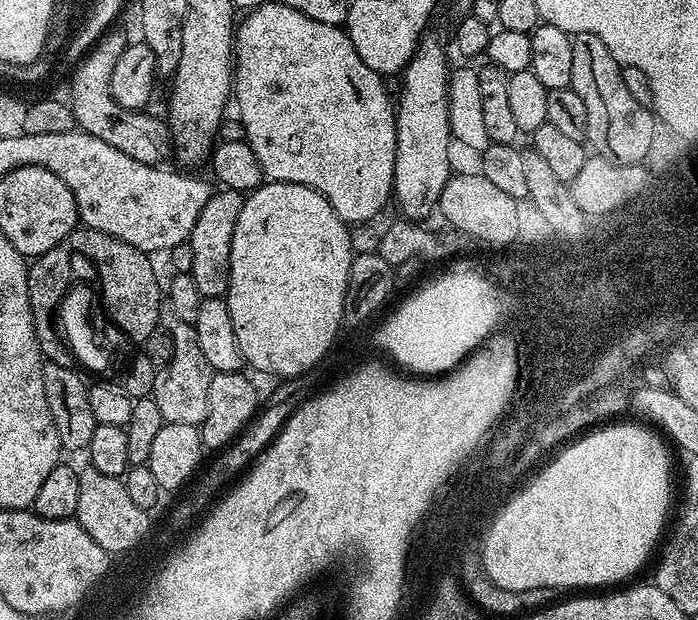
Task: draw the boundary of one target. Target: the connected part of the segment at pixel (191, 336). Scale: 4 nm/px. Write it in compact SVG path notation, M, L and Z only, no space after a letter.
M173 323L172 328L172 357L168 365L156 373L156 381L152 383L150 399L158 402L158 410L162 410L165 424L194 424L201 425L206 418L206 410L210 410L210 382L212 367L202 355L198 347L196 329L193 325Z

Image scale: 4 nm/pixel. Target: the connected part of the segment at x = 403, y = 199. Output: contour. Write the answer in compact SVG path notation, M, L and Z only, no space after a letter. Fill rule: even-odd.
M431 34L425 35L420 41L419 48L412 55L412 60L402 73L404 85L400 88L400 100L395 105L396 113L396 161L394 162L394 178L392 179L392 191L394 204L400 207L399 215L413 222L424 222L431 212L437 211L440 203L440 195L446 186L448 177L453 175L452 160L448 157L448 151L454 148L452 131L450 130L450 114L448 113L448 77L450 75L450 63L444 53L444 44L435 40Z

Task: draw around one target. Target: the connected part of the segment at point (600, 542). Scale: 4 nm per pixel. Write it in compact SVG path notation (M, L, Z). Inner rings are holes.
M612 422L607 426L597 427L579 438L573 439L571 441L573 444L569 448L562 449L556 457L553 455L496 513L482 537L484 572L489 576L487 579L493 585L510 591L534 590L535 587L550 587L553 590L559 590L559 588L600 590L603 589L600 588L603 584L616 584L619 580L630 579L647 562L648 555L652 552L652 547L656 543L658 543L657 545L661 543L660 531L664 528L664 519L667 518L668 507L672 504L672 464L668 461L667 450L664 449L665 441L651 427L648 427L649 429L639 428L636 424L620 423Z

